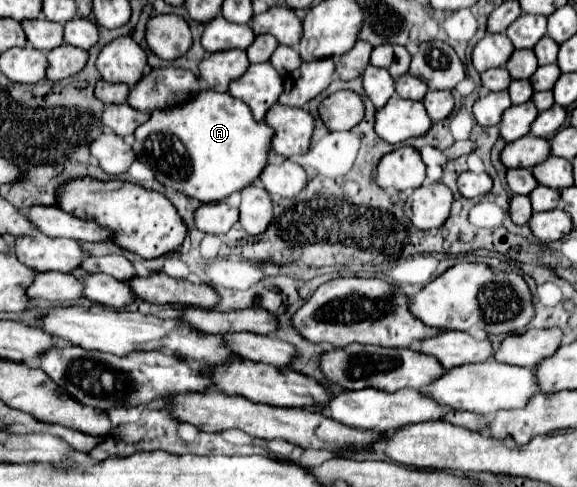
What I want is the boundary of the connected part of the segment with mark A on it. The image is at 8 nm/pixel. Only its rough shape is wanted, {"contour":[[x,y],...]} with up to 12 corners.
{"contour":[[230,93],[156,111],[138,161],[202,203],[252,185],[274,129]]}

